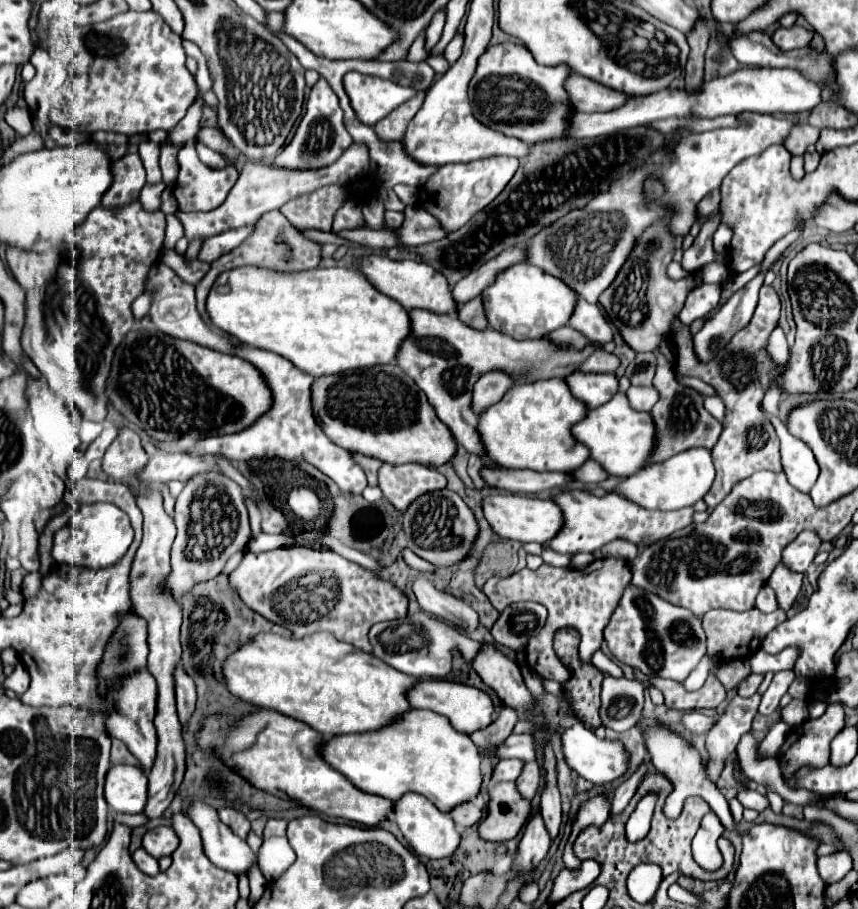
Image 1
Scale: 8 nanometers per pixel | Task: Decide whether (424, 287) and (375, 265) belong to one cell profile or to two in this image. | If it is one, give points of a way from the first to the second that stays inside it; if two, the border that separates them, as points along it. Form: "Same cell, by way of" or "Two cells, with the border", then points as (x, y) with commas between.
Same cell, by way of (422, 284)

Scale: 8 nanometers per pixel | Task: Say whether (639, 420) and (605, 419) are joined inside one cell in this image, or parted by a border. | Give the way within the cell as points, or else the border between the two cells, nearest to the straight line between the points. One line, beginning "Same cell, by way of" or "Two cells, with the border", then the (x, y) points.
Same cell, by way of (609, 424)

